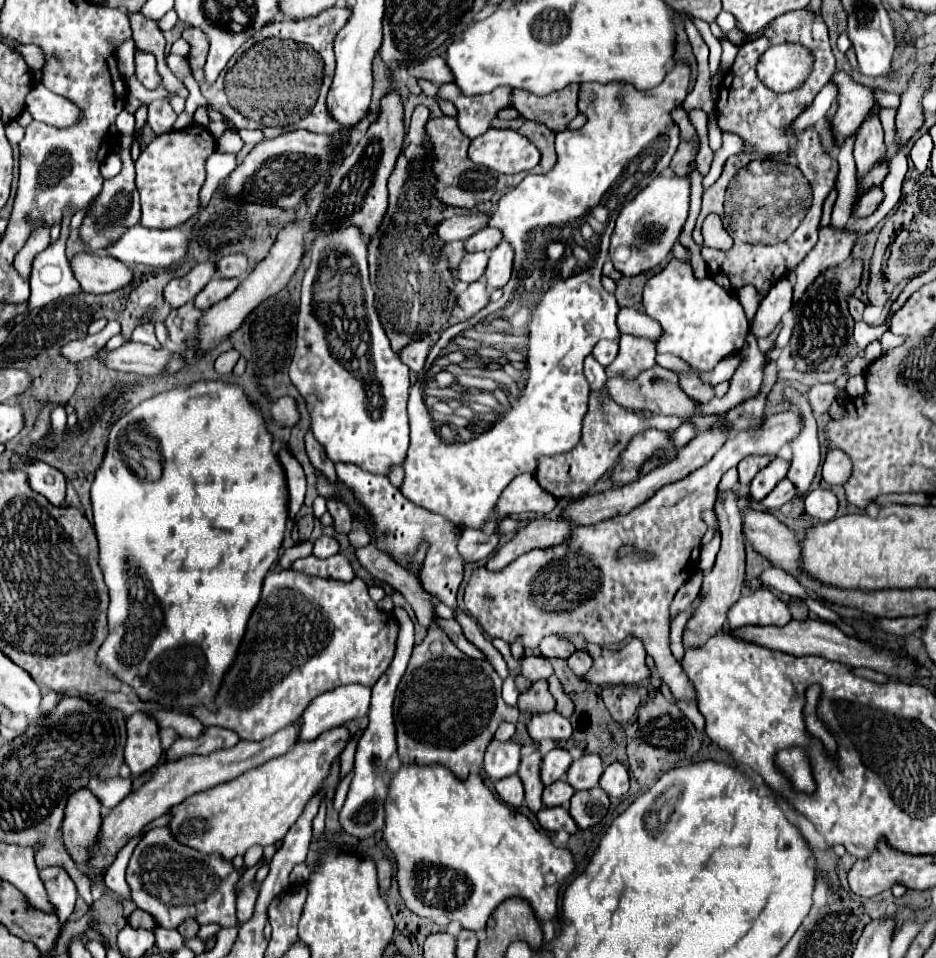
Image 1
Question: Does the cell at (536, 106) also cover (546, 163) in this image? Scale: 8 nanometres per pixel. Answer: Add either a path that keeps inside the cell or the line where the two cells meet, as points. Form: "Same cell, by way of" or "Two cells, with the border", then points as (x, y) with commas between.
Two cells, with the border (524, 118), (545, 125), (547, 126), (547, 128), (550, 128), (551, 130), (553, 130), (553, 132), (556, 133)

